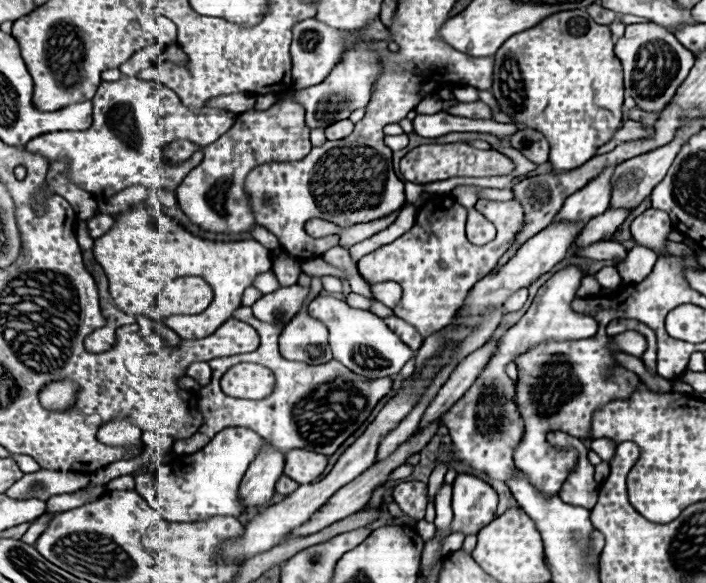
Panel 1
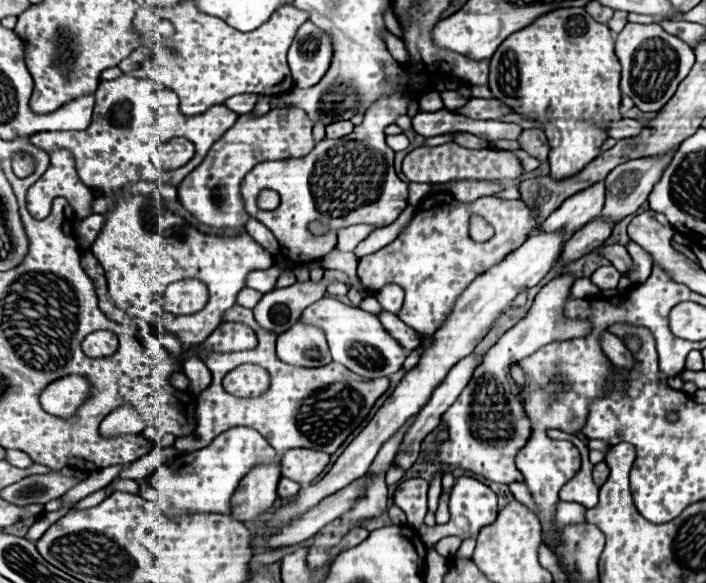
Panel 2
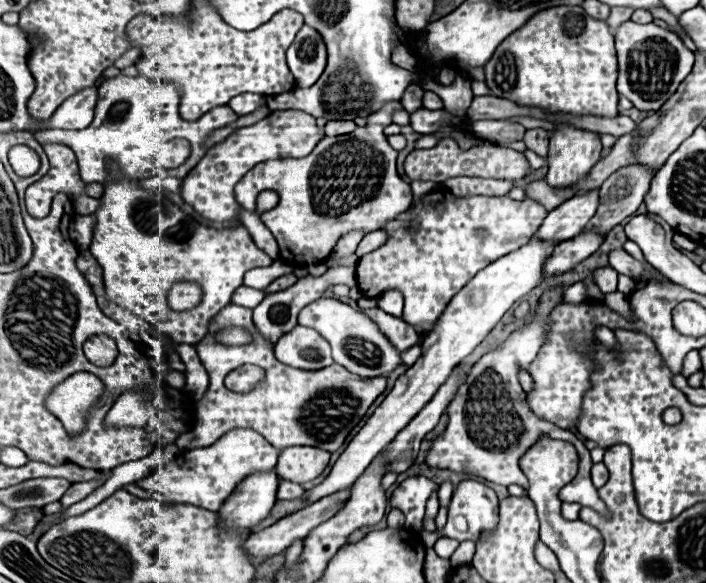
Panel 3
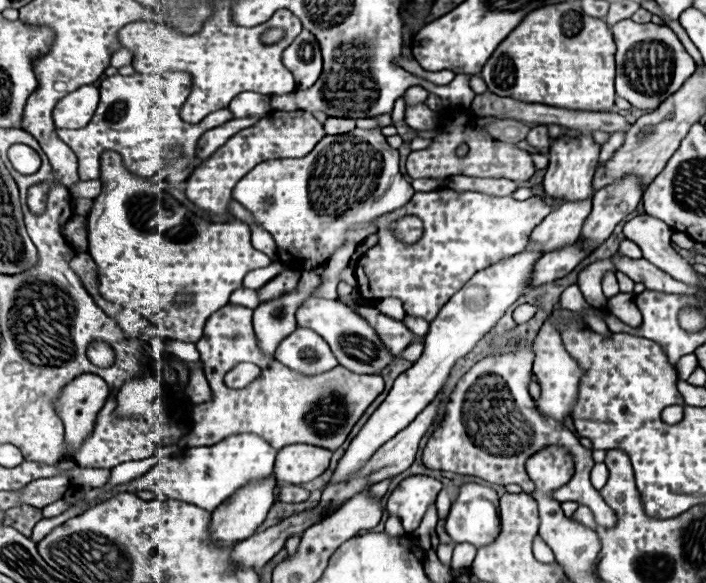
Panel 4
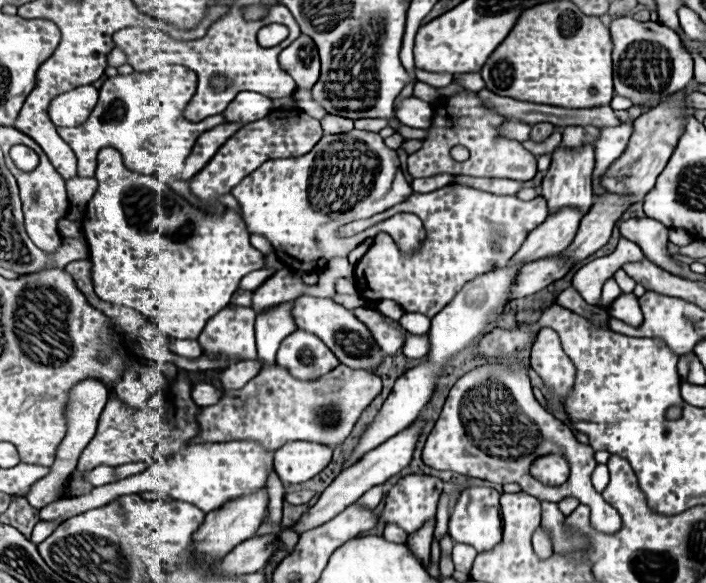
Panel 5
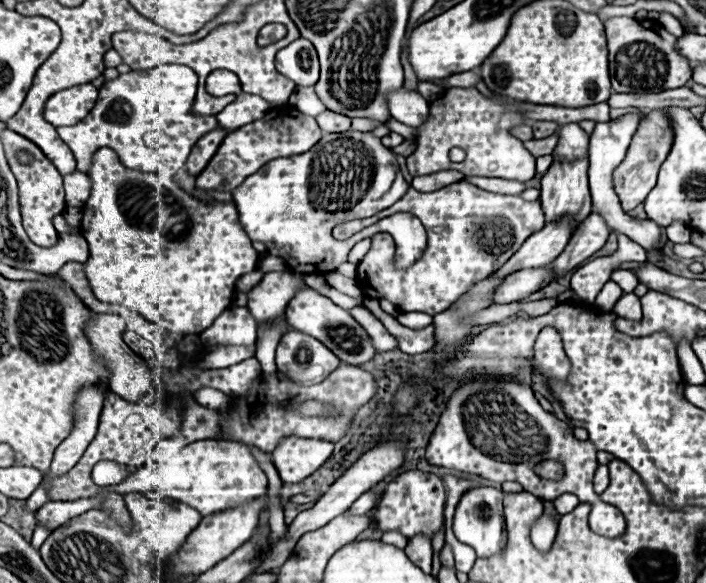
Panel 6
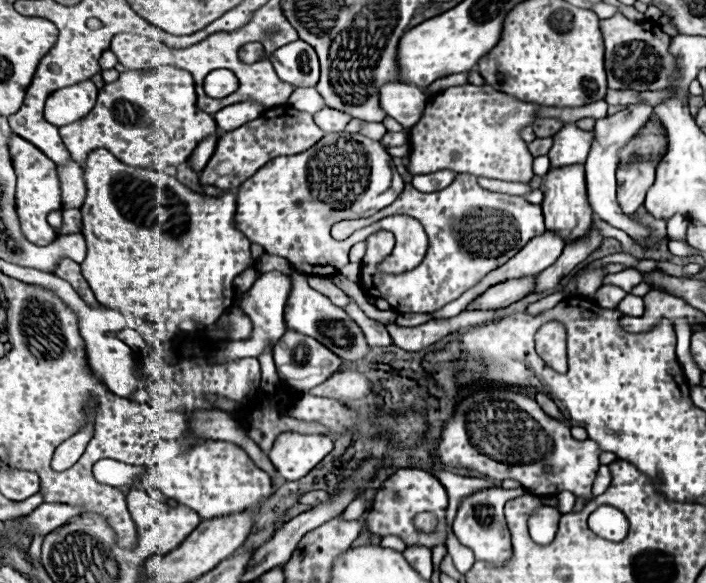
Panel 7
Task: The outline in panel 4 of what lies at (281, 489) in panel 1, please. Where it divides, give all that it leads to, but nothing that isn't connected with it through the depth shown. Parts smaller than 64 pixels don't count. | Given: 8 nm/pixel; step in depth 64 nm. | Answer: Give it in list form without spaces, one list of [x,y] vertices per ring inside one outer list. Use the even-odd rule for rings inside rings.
[[[282,486],[282,490],[280,490],[280,500],[288,502],[288,504],[304,502],[304,500],[308,500],[308,496],[310,496],[310,492],[300,486]]]

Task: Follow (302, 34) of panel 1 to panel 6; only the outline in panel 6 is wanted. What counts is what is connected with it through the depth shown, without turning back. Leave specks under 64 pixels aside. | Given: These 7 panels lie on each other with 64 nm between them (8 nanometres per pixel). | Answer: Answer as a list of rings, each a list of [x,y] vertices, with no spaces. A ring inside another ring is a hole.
[[[304,38],[294,40],[276,54],[276,68],[296,86],[314,86],[320,72],[316,50]]]

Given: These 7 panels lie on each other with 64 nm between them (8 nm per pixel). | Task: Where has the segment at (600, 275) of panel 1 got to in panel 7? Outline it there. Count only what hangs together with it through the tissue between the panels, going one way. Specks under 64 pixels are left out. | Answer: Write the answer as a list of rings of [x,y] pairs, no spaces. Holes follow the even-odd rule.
[[[600,286],[596,292],[596,302],[602,308],[616,308],[624,296],[626,292],[618,286]]]

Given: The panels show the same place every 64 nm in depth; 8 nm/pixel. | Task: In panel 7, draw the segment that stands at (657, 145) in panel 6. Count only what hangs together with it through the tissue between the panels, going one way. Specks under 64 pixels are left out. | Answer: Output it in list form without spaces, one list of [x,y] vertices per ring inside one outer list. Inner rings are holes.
[[[632,162],[628,168],[616,170],[618,204],[626,216],[632,216],[642,204],[648,188],[654,184],[658,162]]]

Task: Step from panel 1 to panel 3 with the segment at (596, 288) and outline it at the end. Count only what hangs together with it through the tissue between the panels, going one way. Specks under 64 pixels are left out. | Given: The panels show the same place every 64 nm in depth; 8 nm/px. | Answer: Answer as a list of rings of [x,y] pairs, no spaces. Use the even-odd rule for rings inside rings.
[[[576,282],[576,284],[568,286],[566,292],[564,292],[564,302],[566,304],[582,304],[582,302],[586,302],[586,286],[584,286],[584,282]]]

